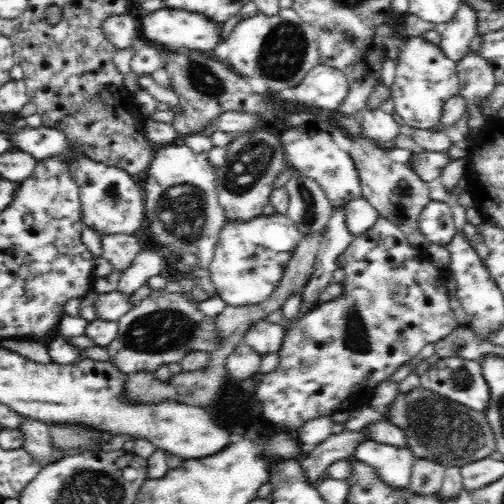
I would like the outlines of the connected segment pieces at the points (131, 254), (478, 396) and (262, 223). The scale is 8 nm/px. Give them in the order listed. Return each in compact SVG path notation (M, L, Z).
M100 235L103 258L110 261L116 273L124 274L142 250L134 235Z
M455 356L439 358L436 364L429 366L424 374L419 375L419 377L420 386L467 408L484 412L490 404L490 388L486 379L482 376L479 361L466 360Z
M260 215L244 222L225 220L214 243L210 273L213 284L228 305L247 307L267 300L281 282L288 261L303 237L286 215Z

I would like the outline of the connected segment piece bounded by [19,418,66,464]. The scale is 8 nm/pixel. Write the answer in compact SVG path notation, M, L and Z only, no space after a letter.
M23 418L19 424L19 431L24 435L23 449L40 463L53 463L66 455L63 448L53 445L48 424L40 420Z

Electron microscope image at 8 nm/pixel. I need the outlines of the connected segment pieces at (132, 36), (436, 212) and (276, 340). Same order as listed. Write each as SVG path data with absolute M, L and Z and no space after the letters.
M129 9L124 14L108 16L108 18L104 18L101 27L118 52L124 48L130 48L136 43L139 31L137 11Z
M430 199L418 219L419 232L431 243L446 245L456 236L452 208L448 203Z
M263 319L250 326L241 344L256 349L260 356L271 352L278 353L283 347L285 334L281 325L271 324Z

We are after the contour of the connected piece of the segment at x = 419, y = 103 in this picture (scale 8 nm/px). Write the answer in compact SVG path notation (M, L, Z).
M421 36L404 37L396 60L396 76L391 86L391 99L396 117L412 128L431 131L439 126L446 100L459 94L456 62L448 59L439 45L427 43Z

